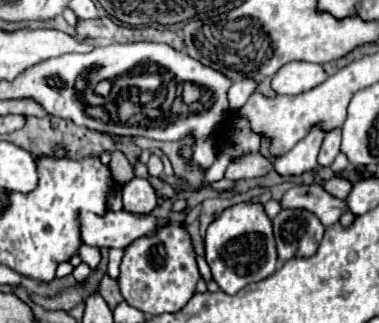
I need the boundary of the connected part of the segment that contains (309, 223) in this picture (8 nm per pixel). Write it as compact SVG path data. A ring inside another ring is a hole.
M281 209L273 219L273 231L279 259L289 261L293 257L311 257L323 239L325 227L305 209Z

